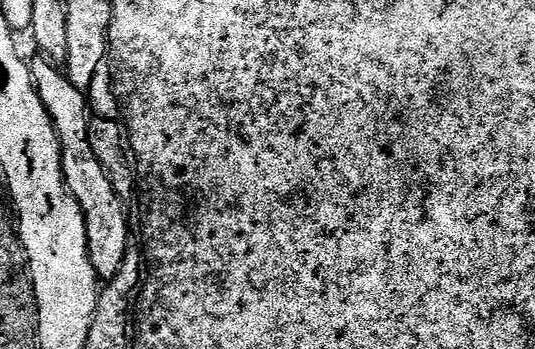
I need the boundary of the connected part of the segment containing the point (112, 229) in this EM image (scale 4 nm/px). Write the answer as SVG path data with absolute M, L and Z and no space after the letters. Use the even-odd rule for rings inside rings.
M40 54L34 57L31 60L33 84L46 112L53 119L57 140L61 143L61 172L65 176L65 184L69 193L79 202L85 216L91 266L102 281L108 282L115 274L119 274L129 249L129 217L125 203L119 198L101 157L93 149L89 132L91 109L84 91L80 87L76 88L73 85L76 83L58 65Z

